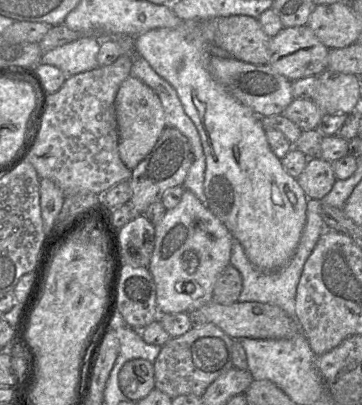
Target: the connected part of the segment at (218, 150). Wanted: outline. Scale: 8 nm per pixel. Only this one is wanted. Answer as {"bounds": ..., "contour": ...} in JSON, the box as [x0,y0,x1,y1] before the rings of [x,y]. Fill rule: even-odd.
{"bounds":[135,21,308,271],"contour":[[[183,21],[176,28],[159,28],[135,37],[135,51],[176,90],[185,113],[195,124],[205,155],[206,206],[243,247],[250,263],[261,271],[283,267],[293,256],[306,221],[308,197],[270,149],[260,117],[236,100],[208,71],[211,56],[206,21]]]}

